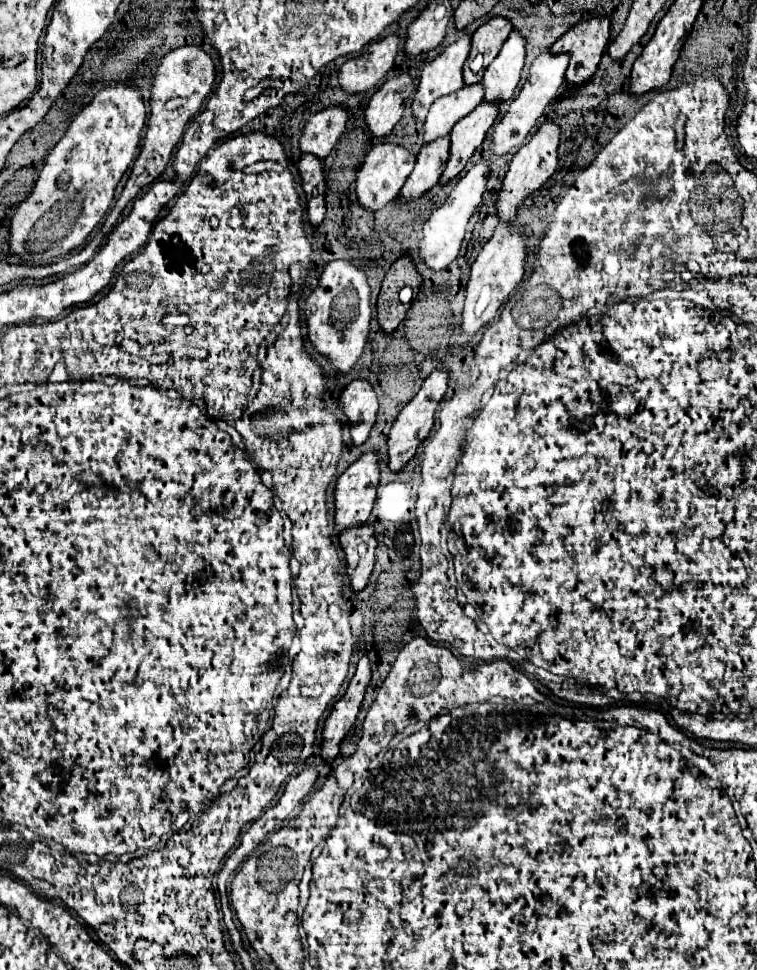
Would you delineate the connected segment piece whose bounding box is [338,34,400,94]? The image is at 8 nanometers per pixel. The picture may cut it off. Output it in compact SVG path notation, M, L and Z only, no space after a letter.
M390 34L368 48L368 58L364 52L358 58L350 58L348 62L344 62L338 70L338 82L342 90L348 94L358 94L374 88L392 70L398 44L398 36Z

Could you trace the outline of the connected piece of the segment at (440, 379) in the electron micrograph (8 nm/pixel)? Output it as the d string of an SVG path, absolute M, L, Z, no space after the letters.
M438 364L434 368L434 372L424 380L420 392L400 410L394 426L388 432L388 468L392 472L400 472L416 454L416 448L420 446L420 442L428 436L432 424L434 424L434 410L438 406L438 402L442 400L442 396L446 394L448 388L448 380L450 380L450 370L444 364Z

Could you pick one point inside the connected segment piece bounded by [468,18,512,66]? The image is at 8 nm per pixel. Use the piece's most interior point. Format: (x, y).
(488, 39)

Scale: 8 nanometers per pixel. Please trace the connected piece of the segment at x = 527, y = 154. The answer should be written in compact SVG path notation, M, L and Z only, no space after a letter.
M544 122L540 126L540 130L528 140L528 144L524 144L516 152L516 156L512 158L510 168L504 176L504 182L502 182L502 188L498 192L498 200L496 200L496 212L498 212L500 222L512 222L518 214L520 204L530 194L540 190L546 184L546 180L556 172L556 168L558 168L558 154L556 154L558 140L560 140L560 128L554 122Z

